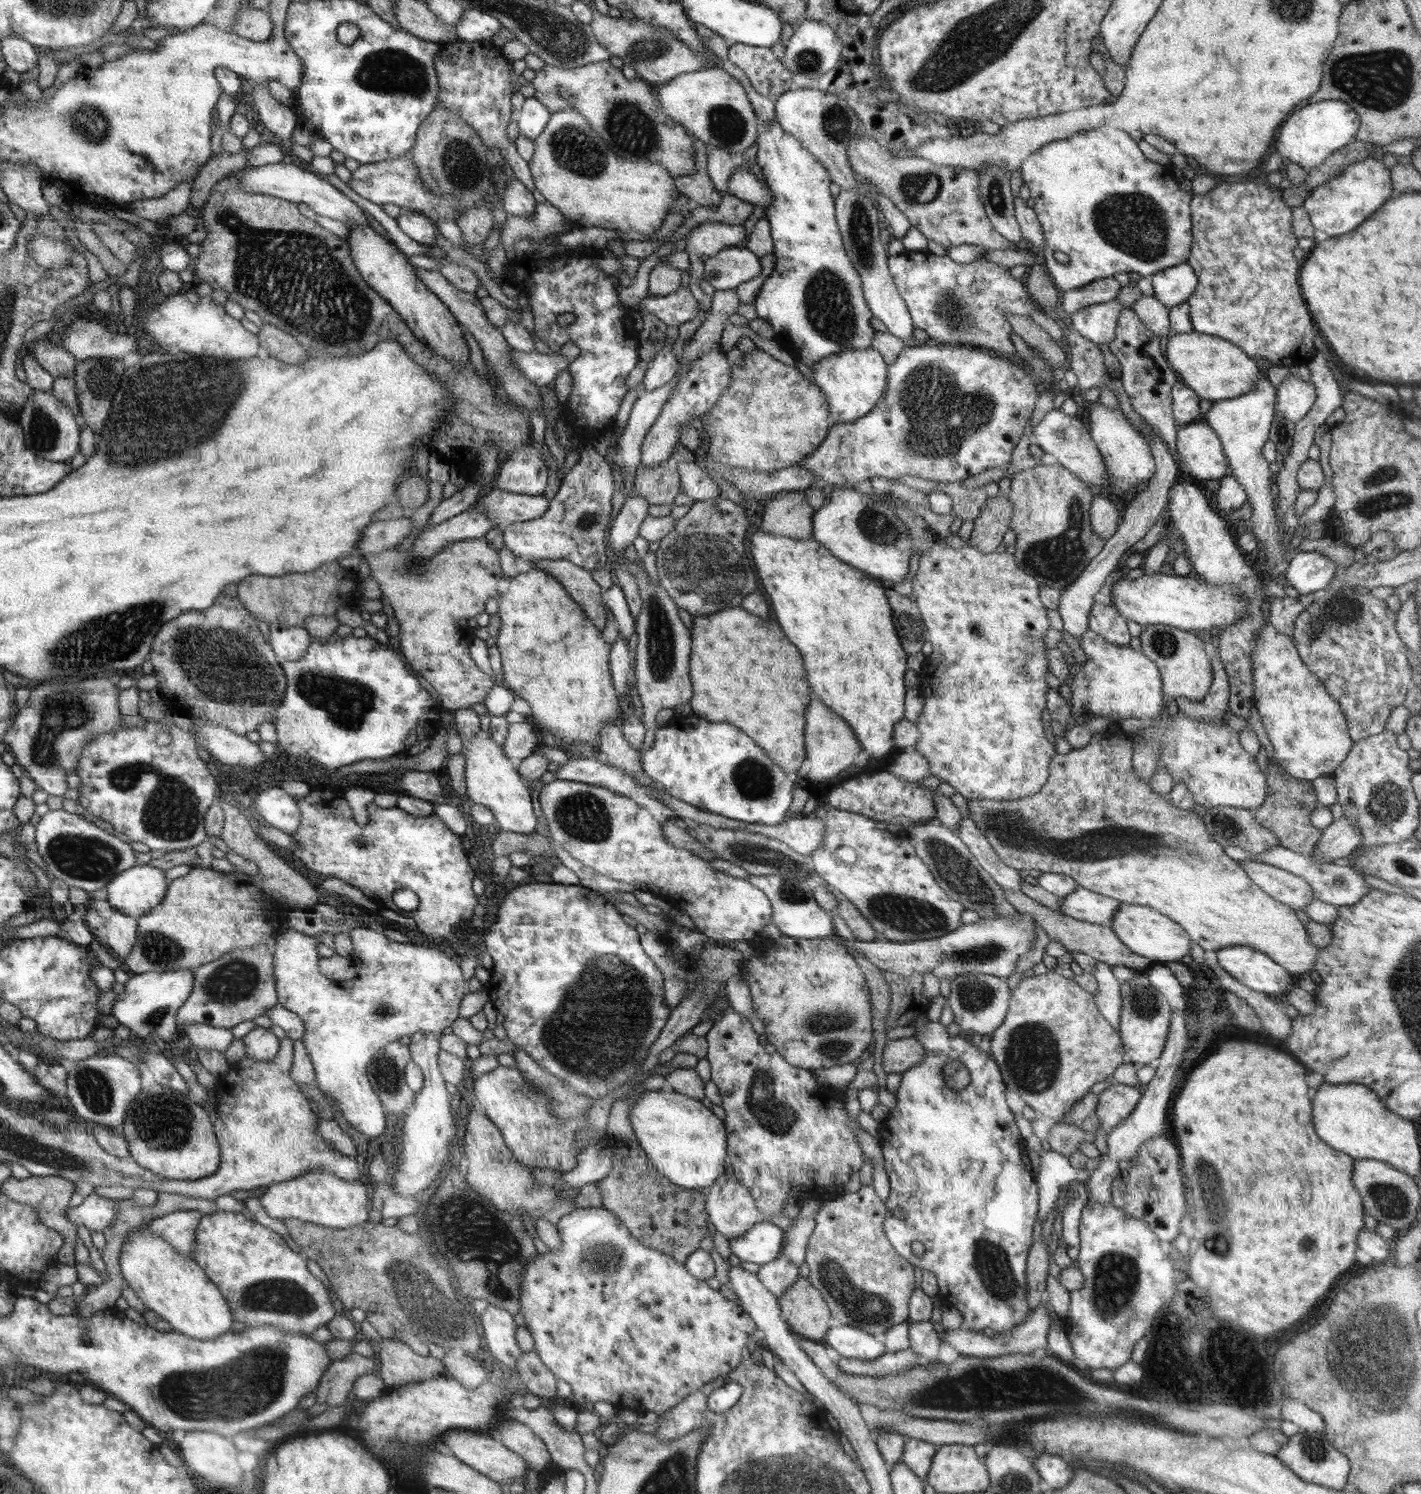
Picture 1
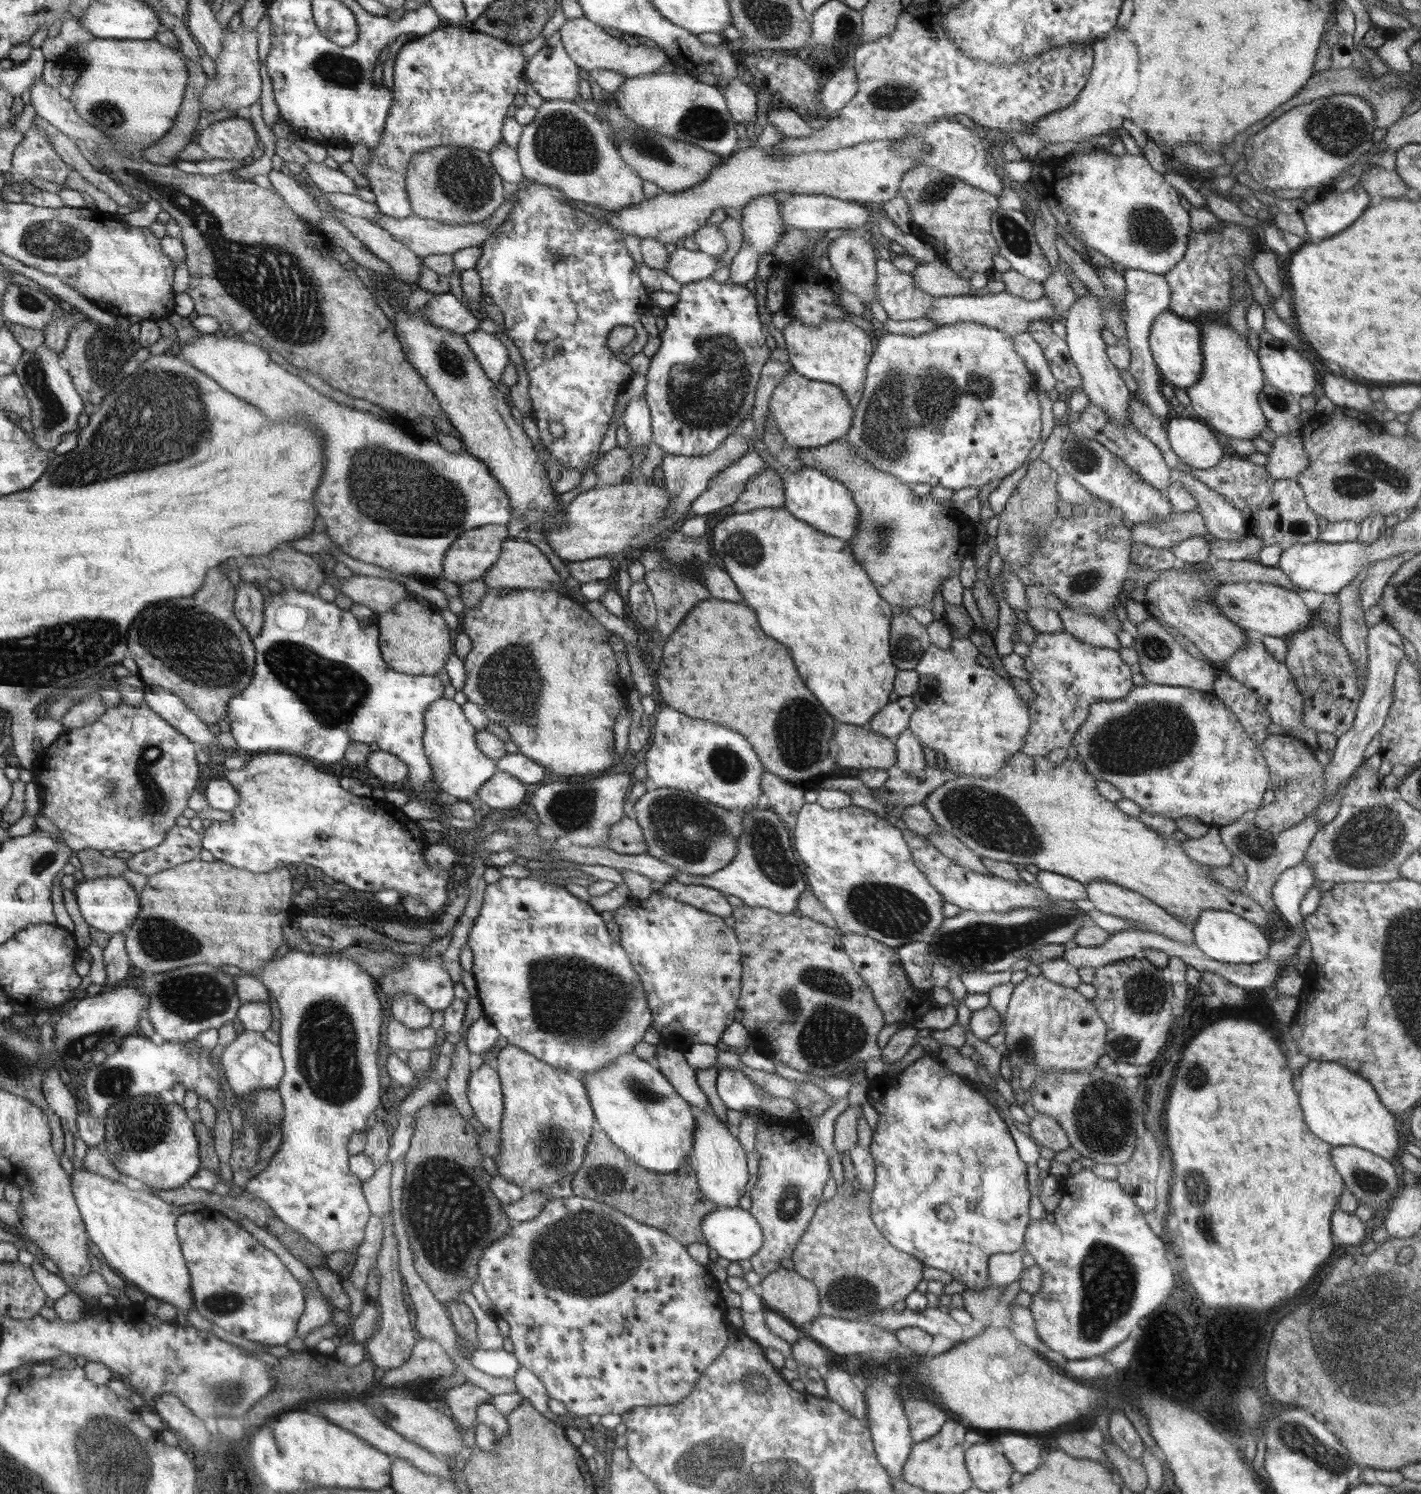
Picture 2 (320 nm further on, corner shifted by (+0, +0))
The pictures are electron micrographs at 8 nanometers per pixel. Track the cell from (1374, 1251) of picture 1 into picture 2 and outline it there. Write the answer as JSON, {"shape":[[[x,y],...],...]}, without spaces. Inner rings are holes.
{"shape":[[[1338,1208],[1331,1216],[1331,1235],[1334,1236],[1334,1245],[1352,1244],[1357,1249],[1366,1238],[1366,1222],[1355,1213]]]}

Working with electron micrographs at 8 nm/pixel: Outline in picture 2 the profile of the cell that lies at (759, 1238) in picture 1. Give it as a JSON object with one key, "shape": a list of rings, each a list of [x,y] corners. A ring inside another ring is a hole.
{"shape":[[[717,1208],[702,1220],[705,1243],[720,1257],[737,1261],[752,1258],[763,1246],[763,1227],[748,1210]]]}

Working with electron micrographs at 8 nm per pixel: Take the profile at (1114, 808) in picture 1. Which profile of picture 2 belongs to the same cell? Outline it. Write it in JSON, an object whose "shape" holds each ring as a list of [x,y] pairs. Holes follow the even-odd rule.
{"shape":[[[1022,752],[1013,754],[1004,763],[1002,768],[999,768],[994,774],[982,775],[982,776],[968,776],[968,775],[956,775],[956,777],[948,782],[945,782],[942,786],[939,786],[931,792],[925,800],[923,805],[928,809],[932,819],[942,826],[946,831],[951,832],[956,838],[959,838],[968,848],[971,848],[978,856],[994,859],[1000,862],[1014,863],[1020,865],[1034,864],[1039,870],[1050,871],[1087,885],[1090,881],[1106,881],[1119,884],[1121,887],[1129,888],[1130,890],[1138,892],[1142,896],[1149,898],[1152,902],[1158,904],[1163,909],[1168,910],[1169,913],[1178,914],[1188,920],[1190,925],[1195,924],[1195,920],[1198,915],[1205,910],[1223,910],[1233,912],[1235,915],[1243,916],[1251,923],[1254,923],[1262,930],[1270,926],[1270,920],[1275,916],[1271,912],[1266,912],[1265,908],[1261,906],[1255,900],[1252,900],[1251,896],[1244,894],[1242,887],[1239,890],[1231,890],[1226,888],[1215,880],[1214,876],[1209,874],[1209,866],[1204,864],[1198,864],[1195,860],[1192,860],[1181,848],[1181,842],[1176,840],[1176,837],[1162,836],[1159,832],[1156,832],[1144,825],[1138,818],[1126,815],[1120,809],[1118,809],[1116,803],[1106,800],[1096,790],[1097,778],[1092,776],[1092,773],[1088,772],[1083,762],[1078,757],[1075,761],[1072,759],[1064,760],[1060,764],[1054,764],[1048,760],[1046,756],[1028,756]]]}

